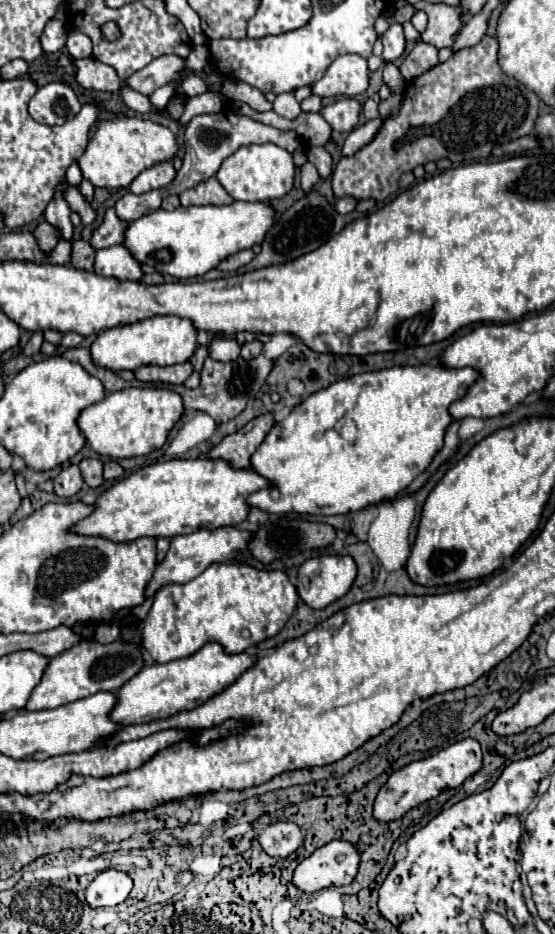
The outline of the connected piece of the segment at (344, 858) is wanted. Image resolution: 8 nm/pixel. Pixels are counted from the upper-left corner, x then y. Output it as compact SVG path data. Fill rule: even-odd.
M330 842L318 848L294 870L294 886L302 892L318 892L330 886L348 886L358 872L360 856L350 842Z

